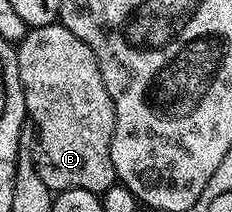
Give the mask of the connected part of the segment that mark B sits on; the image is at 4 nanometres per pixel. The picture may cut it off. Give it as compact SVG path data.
M60 22L30 28L17 45L20 82L24 90L26 115L38 131L38 157L33 167L38 176L55 193L68 190L88 190L99 194L115 187L116 177L112 166L112 134L114 133L114 103L104 86L96 54Z

